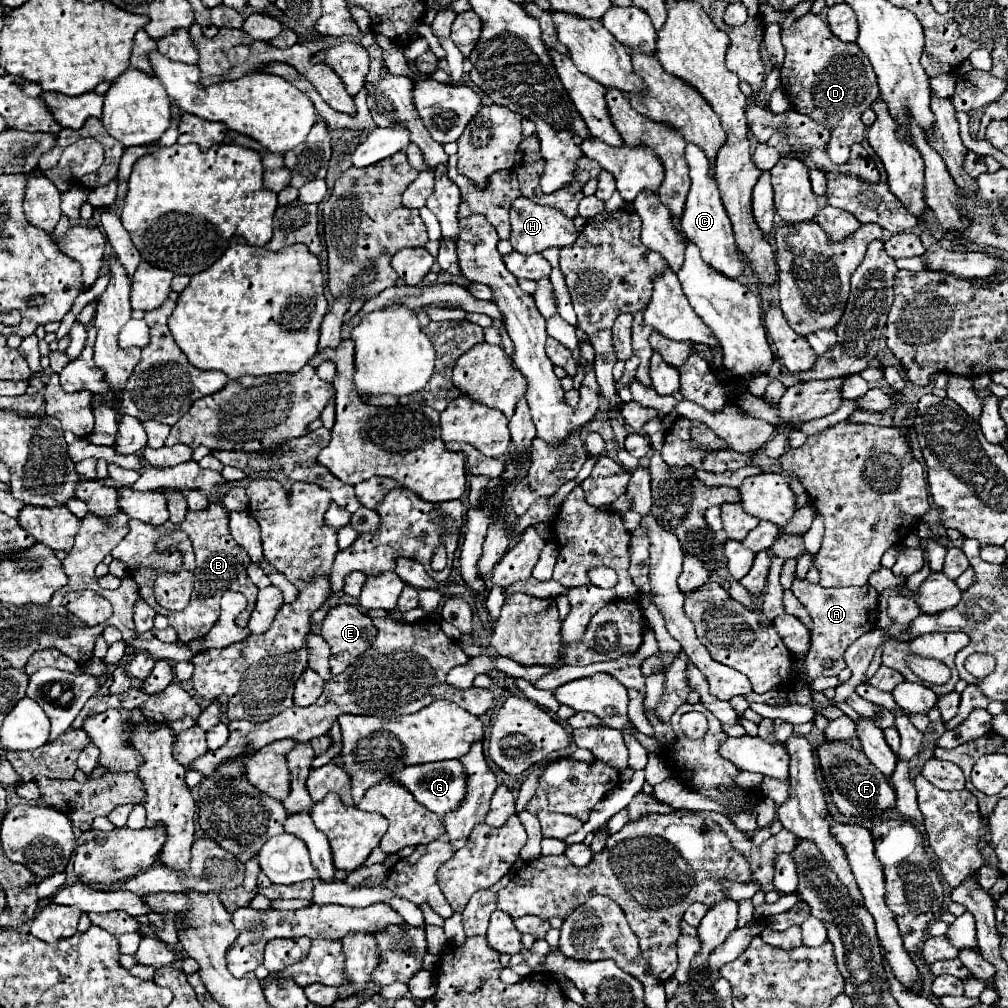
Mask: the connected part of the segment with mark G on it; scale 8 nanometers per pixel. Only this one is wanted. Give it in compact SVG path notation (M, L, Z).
M442 760L442 762L430 762L430 764L416 764L406 766L400 772L390 776L394 782L408 788L408 792L430 812L436 812L438 816L444 816L450 810L456 810L460 806L460 800L466 792L466 780L464 780L464 768L460 760Z

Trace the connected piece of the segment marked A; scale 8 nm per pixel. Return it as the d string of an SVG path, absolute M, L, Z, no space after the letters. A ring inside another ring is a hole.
M794 580L792 584L794 596L804 604L810 612L814 630L812 630L812 646L806 654L806 682L818 676L838 676L840 670L846 668L844 652L846 648L858 640L862 634L870 632L876 626L876 608L878 608L878 592L872 586L864 588L822 588L820 584L812 584L808 580ZM830 660L830 668L822 668L822 664Z

